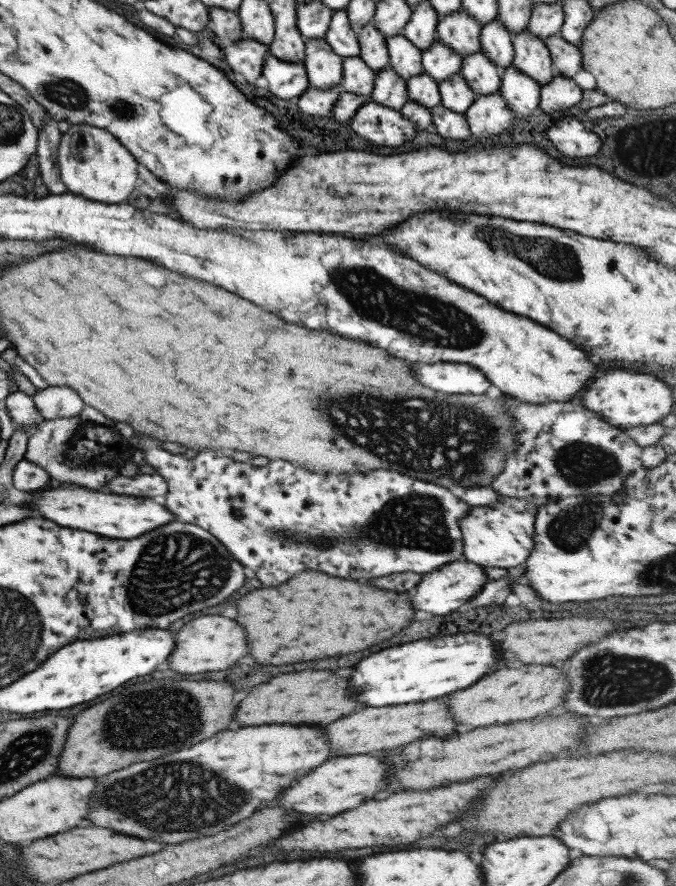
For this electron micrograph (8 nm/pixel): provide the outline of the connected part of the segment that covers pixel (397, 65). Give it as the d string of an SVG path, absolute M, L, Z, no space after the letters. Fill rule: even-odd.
M403 35L389 36L385 38L388 66L393 72L403 78L405 83L411 76L419 76L422 70L420 63L420 52Z

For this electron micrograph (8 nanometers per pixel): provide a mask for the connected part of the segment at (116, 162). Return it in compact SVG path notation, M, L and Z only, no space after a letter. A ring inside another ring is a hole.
M69 125L57 149L60 179L68 193L107 204L124 203L137 180L136 161L111 134L84 125Z

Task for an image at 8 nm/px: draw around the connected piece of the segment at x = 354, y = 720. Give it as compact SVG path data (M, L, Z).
M441 700L435 702L411 702L411 706L383 706L383 708L361 708L349 716L343 716L323 728L323 738L333 756L339 754L367 754L371 750L397 748L417 738L447 736L455 728Z

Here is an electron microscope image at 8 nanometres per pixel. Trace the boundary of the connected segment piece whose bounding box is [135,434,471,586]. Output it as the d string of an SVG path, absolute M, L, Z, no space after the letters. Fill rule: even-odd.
M135 434L139 436L139 445L137 449L143 452L144 462L155 469L155 472L165 479L166 492L163 498L163 508L173 512L173 521L192 524L206 530L211 536L214 536L223 546L231 552L232 558L235 558L241 566L249 568L255 572L255 578L265 584L265 586L277 586L291 578L293 574L303 571L319 571L327 576L335 578L377 578L388 574L399 572L415 572L415 574L425 574L453 561L463 559L463 543L459 528L459 517L467 513L471 506L464 504L459 500L457 495L449 492L446 488L435 485L435 483L420 481L408 477L405 474L395 472L389 469L371 469L370 471L359 471L358 473L323 473L309 471L304 466L297 463L287 462L284 460L270 460L265 466L253 466L249 462L233 461L228 454L219 452L219 450L203 449L194 457L185 458L184 455L172 454L159 448L161 442L151 436Z

